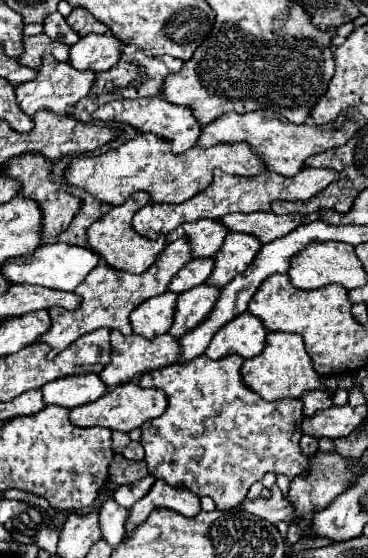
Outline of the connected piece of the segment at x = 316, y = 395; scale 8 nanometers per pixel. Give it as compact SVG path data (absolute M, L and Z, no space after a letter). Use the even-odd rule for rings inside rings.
M312 390L312 392L304 392L302 394L302 404L304 404L304 416L314 416L316 410L324 410L324 408L330 408L332 406L332 400L330 400L330 392L326 390Z

